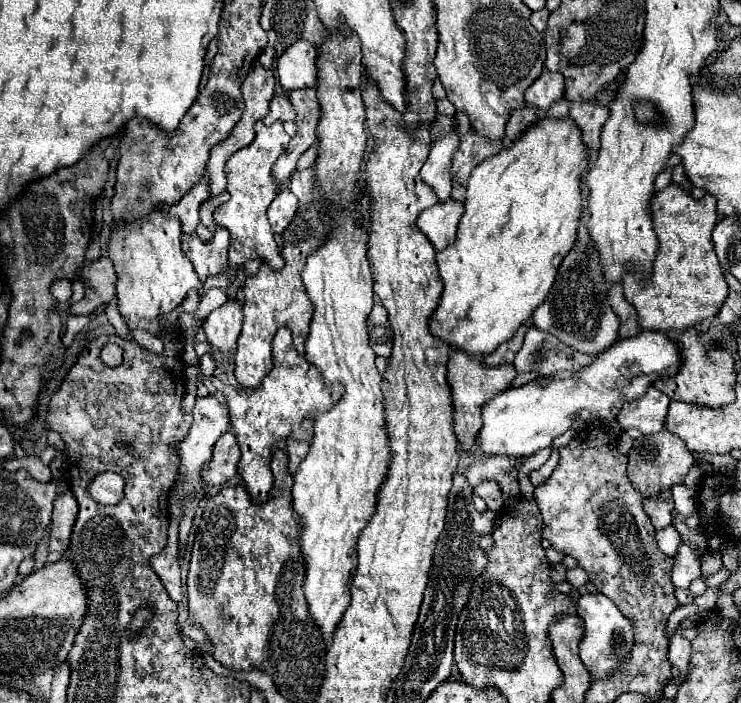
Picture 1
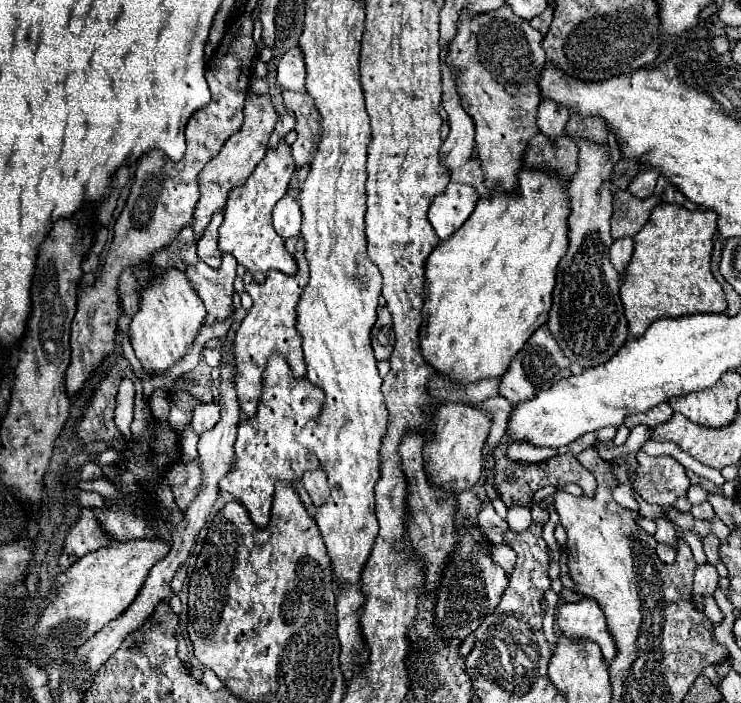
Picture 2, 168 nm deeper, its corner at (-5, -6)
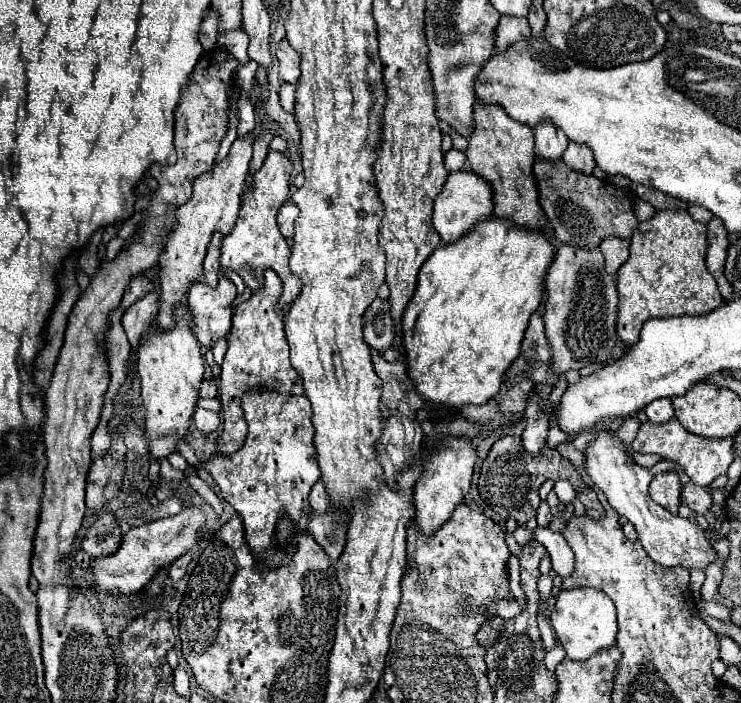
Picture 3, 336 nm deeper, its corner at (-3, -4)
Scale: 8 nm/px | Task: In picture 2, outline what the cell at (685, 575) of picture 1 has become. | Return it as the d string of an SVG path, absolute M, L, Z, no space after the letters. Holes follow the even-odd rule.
M706 599L706 609L704 609L704 615L712 621L712 625L722 623L722 619L724 619L724 615L722 615L722 611L718 609L718 605L716 605L716 601L714 601L714 599Z

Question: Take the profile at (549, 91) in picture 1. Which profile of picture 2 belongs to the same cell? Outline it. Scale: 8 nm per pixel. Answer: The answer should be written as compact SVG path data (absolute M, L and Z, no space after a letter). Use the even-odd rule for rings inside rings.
M542 101L538 107L538 127L540 133L544 133L548 139L556 141L562 135L566 135L566 123L568 123L568 111L562 109L562 105L556 105L554 101Z

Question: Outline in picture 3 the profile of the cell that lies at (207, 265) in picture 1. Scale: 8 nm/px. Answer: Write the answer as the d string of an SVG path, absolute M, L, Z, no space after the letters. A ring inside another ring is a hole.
M220 277L216 287L210 287L206 281L196 281L188 289L188 305L196 315L194 333L200 345L210 347L212 339L228 335L236 295L236 285L228 277Z

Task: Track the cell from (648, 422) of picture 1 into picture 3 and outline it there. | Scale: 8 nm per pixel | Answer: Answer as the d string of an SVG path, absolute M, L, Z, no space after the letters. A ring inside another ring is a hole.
M656 399L654 403L650 403L644 413L648 415L648 419L652 423L668 423L674 417L674 409L670 399Z

